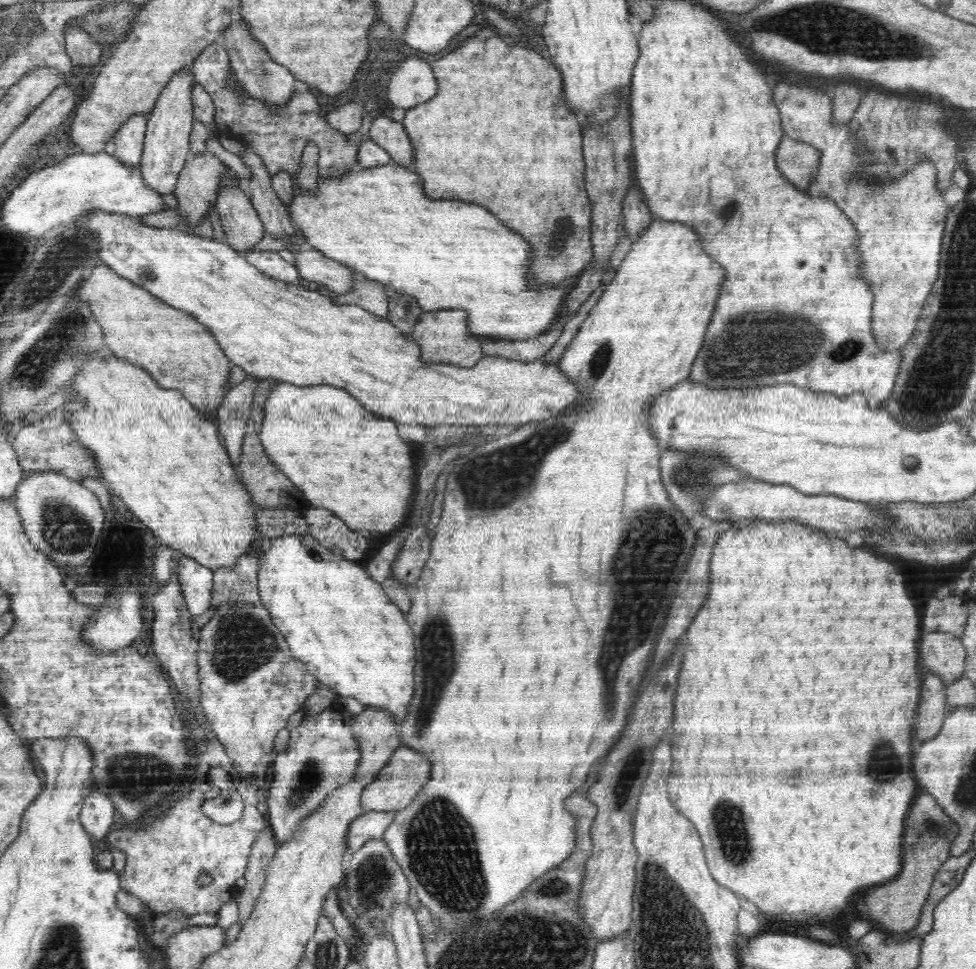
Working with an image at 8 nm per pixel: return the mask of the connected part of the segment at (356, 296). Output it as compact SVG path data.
M356 280L349 293L333 295L338 304L355 304L386 318L389 310L389 287L377 280Z

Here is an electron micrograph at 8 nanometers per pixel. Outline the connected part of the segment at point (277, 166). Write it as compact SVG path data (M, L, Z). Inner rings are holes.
M221 41L206 46L198 58L194 60L192 75L210 94L215 107L215 124L223 136L244 136L251 148L261 158L267 172L273 177L278 172L287 172L296 176L300 170L302 152L308 142L314 142L321 148L321 172L323 178L338 178L344 172L357 168L358 148L355 143L348 142L342 132L330 128L327 118L320 116L320 104L312 92L300 92L292 102L284 107L267 106L264 102L253 98L245 90L230 86L231 62L227 50Z

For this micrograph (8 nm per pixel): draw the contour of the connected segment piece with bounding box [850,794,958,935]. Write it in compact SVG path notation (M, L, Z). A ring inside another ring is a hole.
M918 794L914 798L914 804L910 804L910 810L906 813L904 834L902 834L902 862L899 873L890 881L876 886L865 886L854 894L854 922L862 922L866 930L877 930L881 934L896 934L914 930L918 924L921 907L926 902L935 872L950 858L951 842L958 836L958 828L951 817L948 817L931 794Z

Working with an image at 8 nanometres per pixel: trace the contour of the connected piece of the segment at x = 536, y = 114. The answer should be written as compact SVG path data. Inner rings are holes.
M490 28L478 30L456 50L431 63L438 84L437 94L428 102L406 109L403 125L414 146L414 165L410 168L426 180L422 190L426 190L430 198L458 198L494 210L494 214L498 214L498 218L502 218L506 226L522 230L526 238L534 238L534 242L542 246L542 262L538 262L538 274L542 274L542 278L558 278L558 282L562 282L563 278L582 273L593 261L594 248L590 239L592 207L584 182L584 124L566 106L563 75L550 62L551 60L542 58L534 50L514 44L512 37L502 38L496 30ZM476 128L478 138L482 130L482 142L478 142L478 146L464 148L464 132L468 132L470 136L470 132L474 134ZM502 144L506 144L506 150L500 148ZM546 208L552 208L554 212L548 212L548 220L540 218L546 216Z

